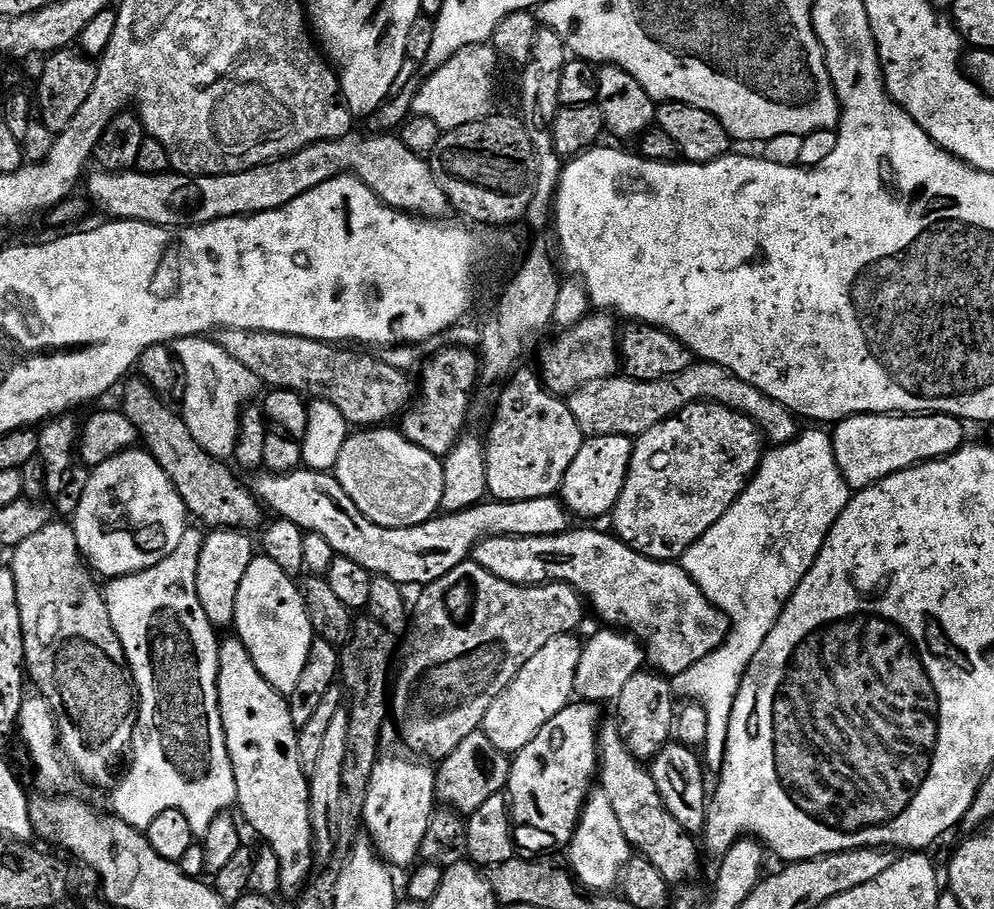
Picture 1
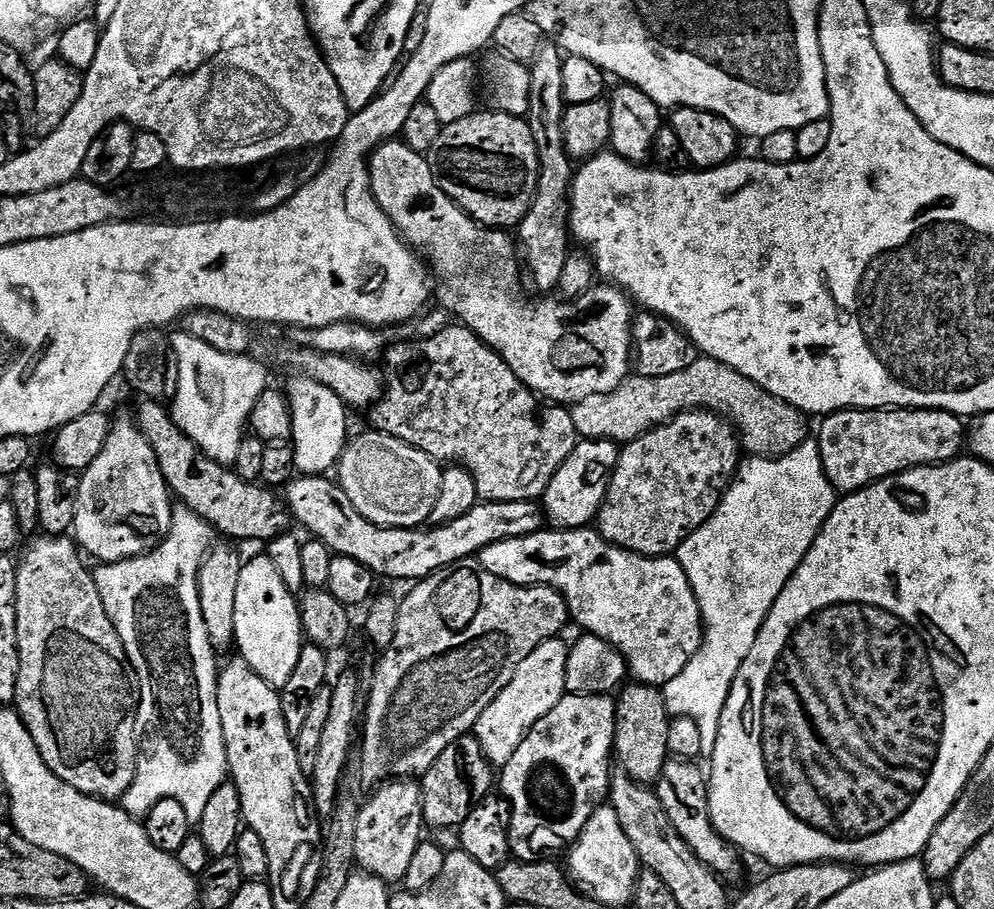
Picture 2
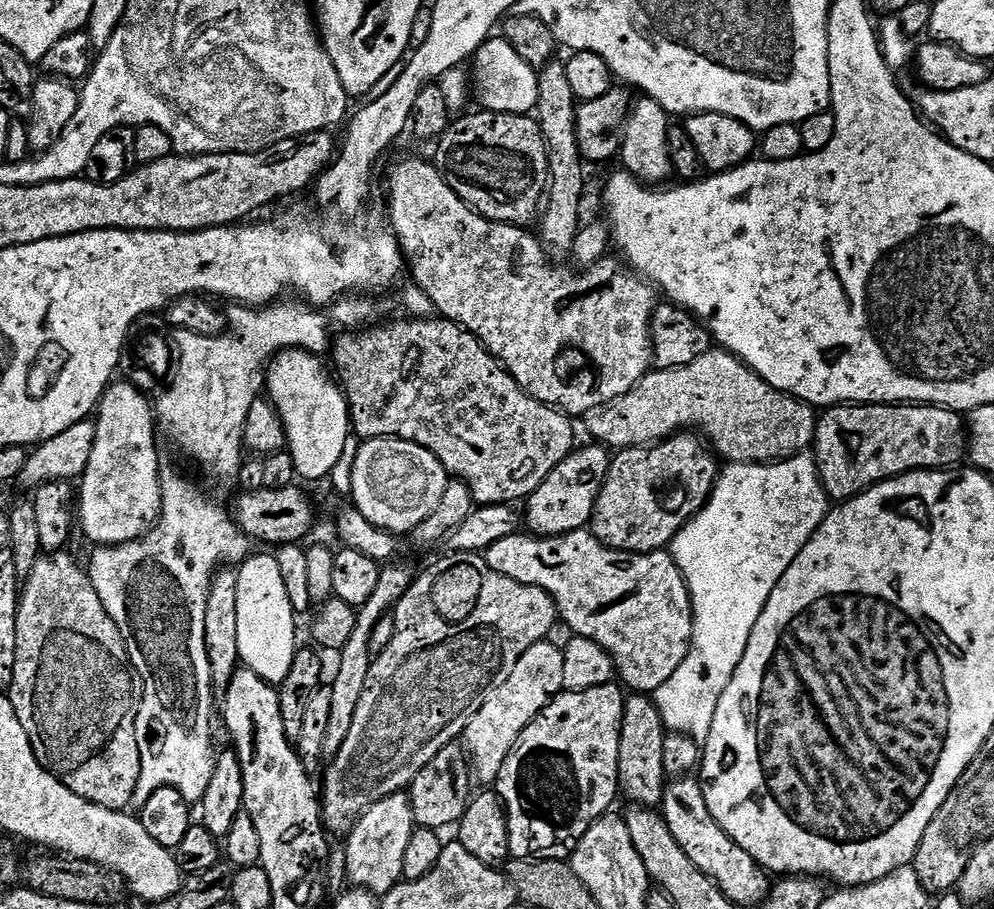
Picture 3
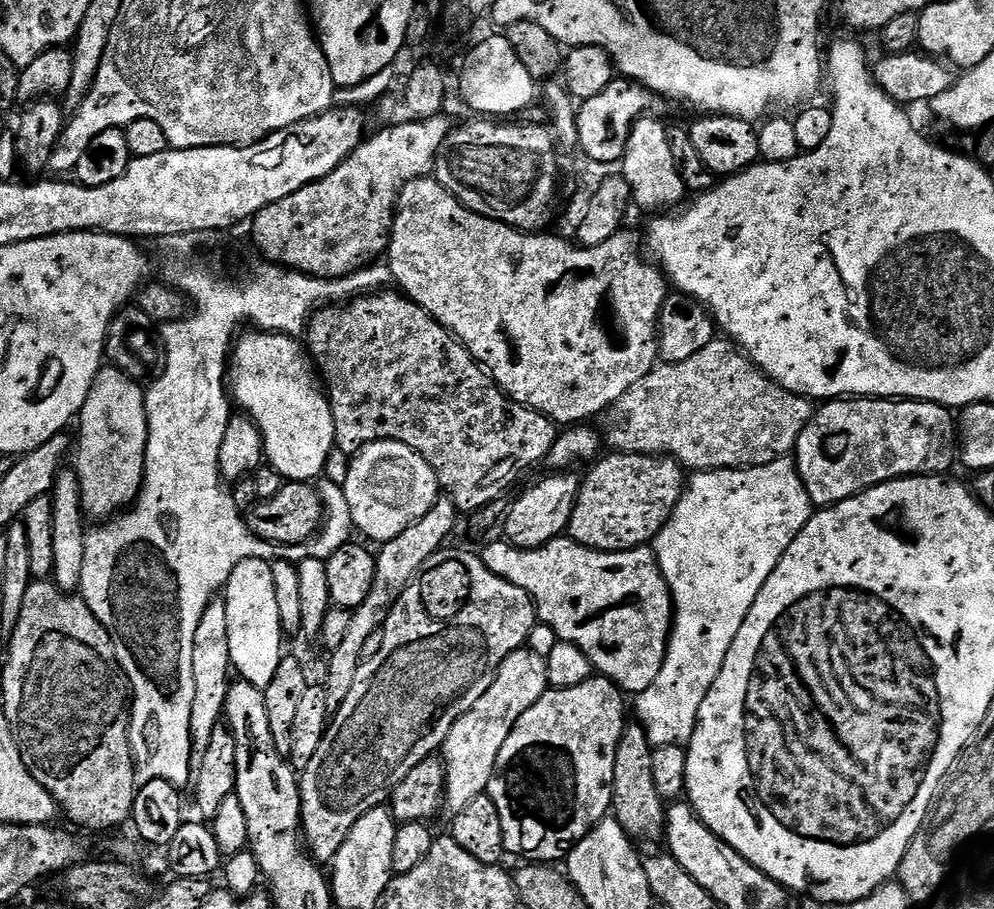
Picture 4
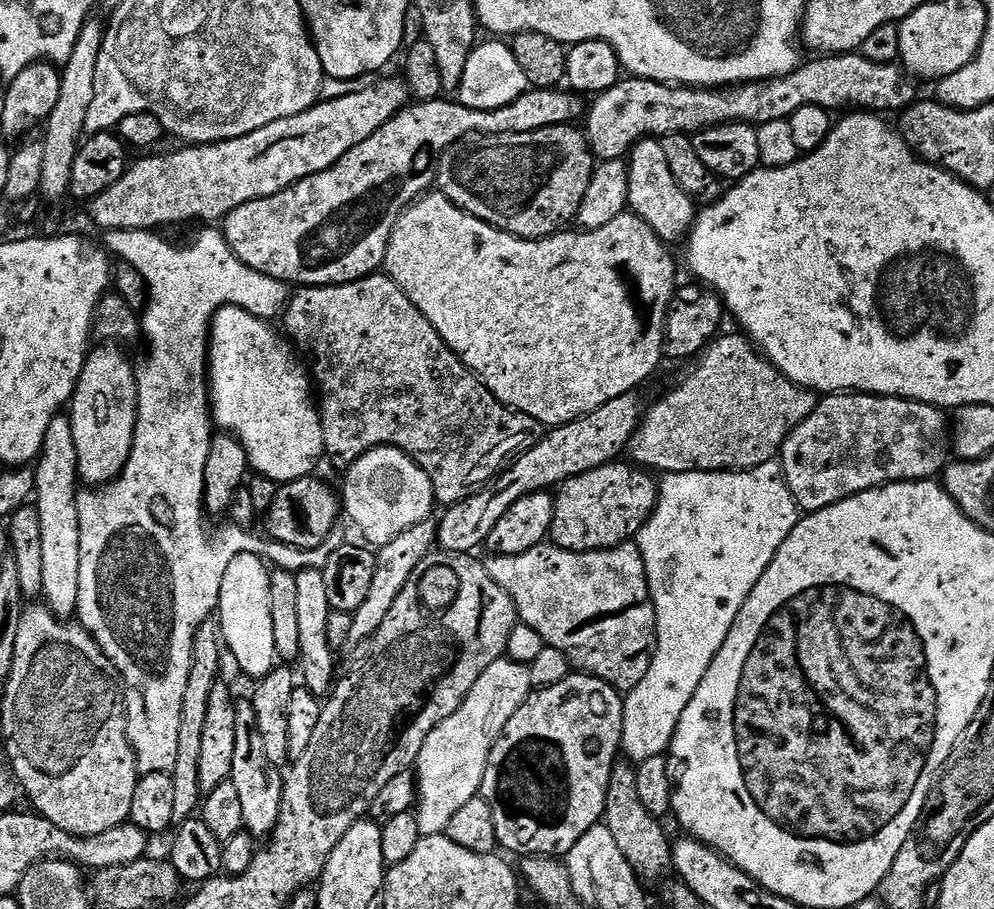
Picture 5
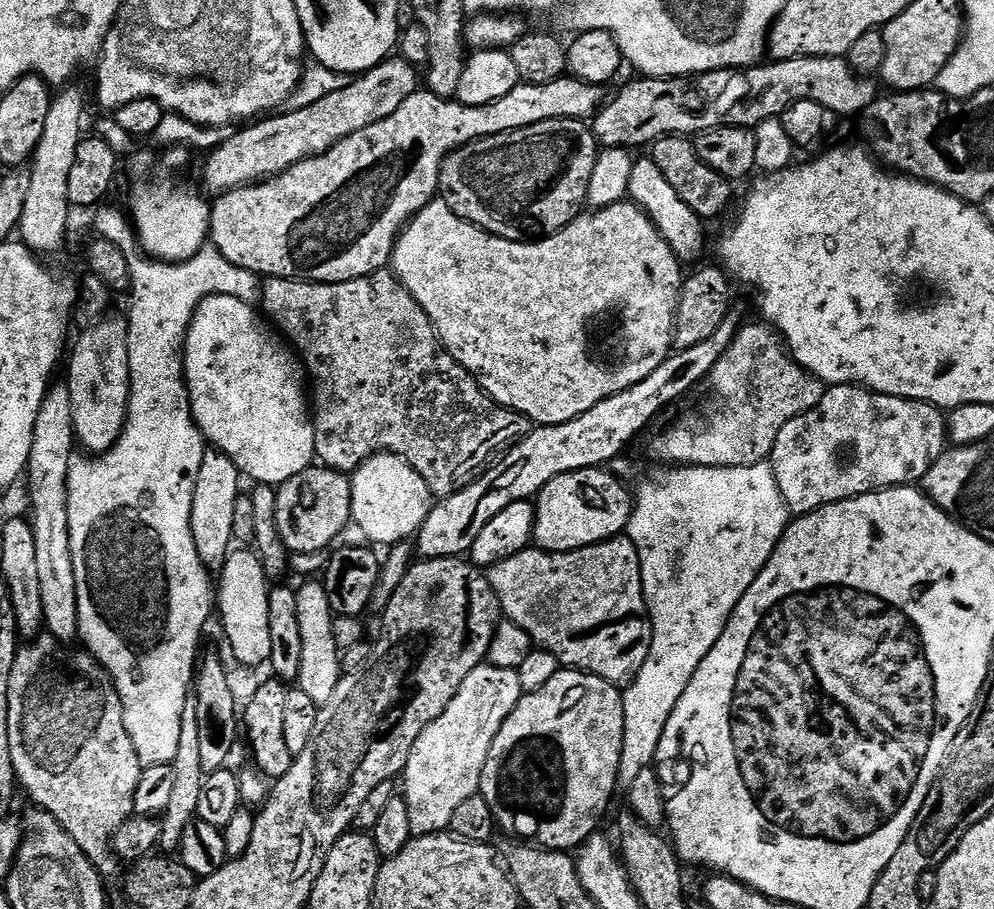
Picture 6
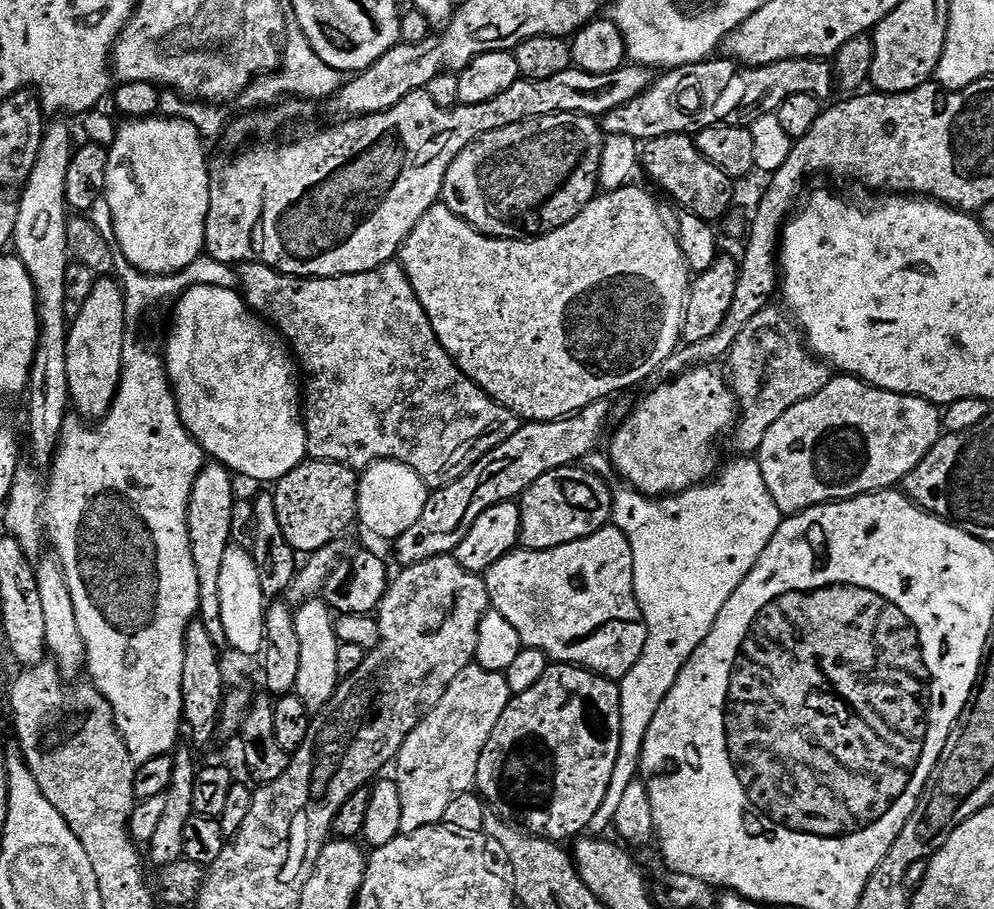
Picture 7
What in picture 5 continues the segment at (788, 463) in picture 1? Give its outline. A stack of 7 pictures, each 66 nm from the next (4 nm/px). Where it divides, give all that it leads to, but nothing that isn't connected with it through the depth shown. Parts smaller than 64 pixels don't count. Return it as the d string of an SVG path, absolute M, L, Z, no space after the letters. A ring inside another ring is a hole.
M779 459L766 462L757 468L746 468L734 472L723 470L719 472L670 472L659 481L656 509L652 512L652 517L642 526L638 537L640 553L646 566L648 589L652 594L651 601L656 611L656 651L652 654L650 670L646 670L646 678L642 678L642 682L638 682L638 686L634 686L634 690L630 690L623 697L622 752L633 765L640 765L648 758L663 756L671 749L676 727L682 718L682 710L686 710L686 706L690 704L690 698L694 698L694 690L702 686L702 678L706 678L706 670L710 670L710 662L714 662L718 650L722 650L722 642L726 642L726 634L730 634L730 626L734 626L746 598L750 598L750 590L758 586L758 578L766 574L766 566L774 562L774 554L778 554L778 546L782 546L782 542L790 538L790 530L794 530L801 515L800 509L796 506L794 494L790 494L790 486L786 482L784 467L780 465Z

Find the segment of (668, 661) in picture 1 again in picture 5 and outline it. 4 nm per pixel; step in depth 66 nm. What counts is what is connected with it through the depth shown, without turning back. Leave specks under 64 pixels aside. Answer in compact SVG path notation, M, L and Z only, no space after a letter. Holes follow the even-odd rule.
M551 542L539 544L517 556L489 555L486 567L490 578L510 594L516 607L519 623L533 628L544 639L543 643L566 654L569 665L578 667L589 676L605 680L611 688L627 694L646 678L652 654L656 651L656 611L648 589L646 566L639 543L625 542L616 548L599 552L571 552L557 548Z

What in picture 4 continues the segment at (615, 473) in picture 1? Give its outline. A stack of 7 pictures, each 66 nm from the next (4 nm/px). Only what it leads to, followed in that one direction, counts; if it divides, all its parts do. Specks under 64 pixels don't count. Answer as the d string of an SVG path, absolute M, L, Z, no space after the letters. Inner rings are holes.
M548 474L545 480L537 482L533 488L528 488L512 505L503 517L503 539L516 548L541 548L551 540L563 537L572 517L576 505L576 496L580 493L579 475L576 474Z

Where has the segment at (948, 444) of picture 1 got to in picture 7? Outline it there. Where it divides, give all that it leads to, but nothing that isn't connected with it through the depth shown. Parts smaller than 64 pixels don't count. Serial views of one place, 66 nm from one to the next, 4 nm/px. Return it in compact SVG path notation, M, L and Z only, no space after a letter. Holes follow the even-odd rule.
M833 375L826 390L818 390L814 398L790 406L774 426L766 432L758 453L766 490L785 517L795 516L819 504L835 504L838 500L853 500L868 492L883 492L899 485L930 454L942 435L942 412L922 396L903 396L865 384L859 376Z

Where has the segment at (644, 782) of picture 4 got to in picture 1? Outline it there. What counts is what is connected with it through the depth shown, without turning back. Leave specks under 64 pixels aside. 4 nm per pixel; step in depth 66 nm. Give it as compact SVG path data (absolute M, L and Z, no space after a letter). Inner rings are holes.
M642 670L626 682L622 693L614 701L614 718L619 726L619 733L637 760L646 762L654 759L671 741L676 724L674 694L676 695L673 683L663 673Z

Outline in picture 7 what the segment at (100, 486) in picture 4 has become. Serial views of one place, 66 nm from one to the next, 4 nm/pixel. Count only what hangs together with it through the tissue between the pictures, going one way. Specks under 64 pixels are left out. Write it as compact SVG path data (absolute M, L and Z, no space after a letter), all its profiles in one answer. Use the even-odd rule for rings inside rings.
M115 279L95 281L82 314L70 324L66 342L66 378L70 382L70 404L75 415L88 422L99 422L112 411L126 363L124 331L130 327L123 287Z

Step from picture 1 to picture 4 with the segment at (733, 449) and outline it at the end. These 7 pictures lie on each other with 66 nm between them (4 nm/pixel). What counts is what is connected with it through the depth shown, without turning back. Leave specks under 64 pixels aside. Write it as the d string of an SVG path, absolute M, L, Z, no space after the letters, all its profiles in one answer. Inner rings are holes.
M617 451L608 455L612 456L605 455L597 459L587 469L588 477L585 475L581 479L580 493L576 496L576 505L568 522L567 535L574 542L587 548L597 548L599 552L625 552L627 548L643 548L651 545L678 506L680 495L686 487L685 469L671 458Z

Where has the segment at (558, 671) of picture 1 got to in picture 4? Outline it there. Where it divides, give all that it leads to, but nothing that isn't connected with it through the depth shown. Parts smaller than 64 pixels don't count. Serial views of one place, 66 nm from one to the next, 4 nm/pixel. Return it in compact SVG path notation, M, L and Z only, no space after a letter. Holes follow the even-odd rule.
M522 647L514 654L510 654L510 658L503 660L500 668L496 671L496 676L490 682L486 694L482 694L482 698L478 698L478 702L474 702L474 706L470 710L466 710L466 714L462 714L462 718L458 718L458 722L454 722L454 726L444 738L442 747L443 807L446 812L448 808L447 815L449 817L453 818L459 814L462 808L469 805L478 795L487 793L488 783L494 774L496 759L502 750L502 742L506 742L506 738L510 734L510 730L514 730L518 718L522 718L522 714L526 714L526 710L530 710L530 706L534 706L534 702L538 702L538 698L542 698L542 694L549 691L547 659L541 653L539 656L536 652L528 651L527 647Z

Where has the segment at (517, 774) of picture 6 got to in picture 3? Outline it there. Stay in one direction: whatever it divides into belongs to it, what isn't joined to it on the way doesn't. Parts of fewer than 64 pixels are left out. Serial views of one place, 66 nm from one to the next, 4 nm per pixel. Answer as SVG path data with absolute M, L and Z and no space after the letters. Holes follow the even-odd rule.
M611 683L601 684L599 688L581 692L561 691L553 695L548 705L542 709L522 730L522 734L500 763L500 769L494 773L494 791L499 797L503 811L503 823L506 825L508 855L516 862L535 862L547 859L558 860L567 857L570 846L588 829L588 825L601 819L612 804L612 795L618 792L610 761L619 742L619 720L623 707L622 696L612 689ZM544 772L561 772L552 788L552 797L548 804L544 801Z

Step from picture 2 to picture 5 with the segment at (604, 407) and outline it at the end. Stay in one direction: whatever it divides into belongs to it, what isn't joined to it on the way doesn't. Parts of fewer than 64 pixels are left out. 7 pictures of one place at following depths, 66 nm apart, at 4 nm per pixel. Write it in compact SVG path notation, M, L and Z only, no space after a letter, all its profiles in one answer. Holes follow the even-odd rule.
M721 335L719 338L713 340L712 343L704 349L699 359L695 361L695 364L697 363L696 369L694 369L681 384L674 385L649 412L647 409L647 411L643 413L640 426L637 428L635 434L633 434L632 440L629 442L626 449L627 455L632 455L633 458L631 457L631 459L635 461L637 465L643 466L648 470L657 468L660 474L699 471L719 472L721 470L725 472L734 472L746 468L757 468L779 457L780 449L784 446L784 439L816 409L818 396L817 393L806 388L800 388L794 382L790 382L768 361L768 357L761 353L760 349L748 339L747 335L739 335L740 336Z

